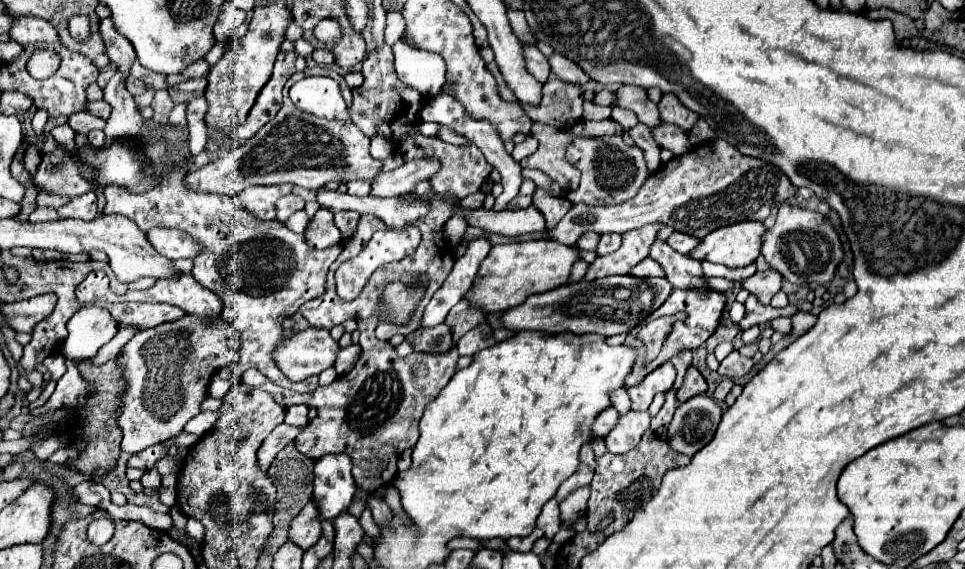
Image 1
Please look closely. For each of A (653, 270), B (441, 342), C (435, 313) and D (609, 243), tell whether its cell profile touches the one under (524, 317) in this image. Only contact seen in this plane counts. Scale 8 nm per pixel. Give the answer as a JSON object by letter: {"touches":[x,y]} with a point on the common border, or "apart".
{"A":{"touches":[646,276]},"B":"apart","C":"apart","D":"apart"}

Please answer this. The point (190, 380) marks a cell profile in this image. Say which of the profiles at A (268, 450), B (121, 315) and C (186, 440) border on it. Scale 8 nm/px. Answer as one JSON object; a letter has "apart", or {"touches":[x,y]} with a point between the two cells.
{"A":"apart","B":{"touches":[162,322]},"C":{"touches":[172,437]}}

